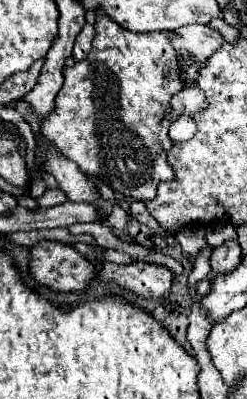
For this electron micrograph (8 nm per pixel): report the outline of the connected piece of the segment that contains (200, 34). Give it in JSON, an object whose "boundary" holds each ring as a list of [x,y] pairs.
{"boundary":[[[187,25],[175,29],[173,33],[175,37],[171,37],[171,45],[179,55],[179,63],[191,59],[205,67],[207,59],[223,45],[223,37],[207,25]]]}

